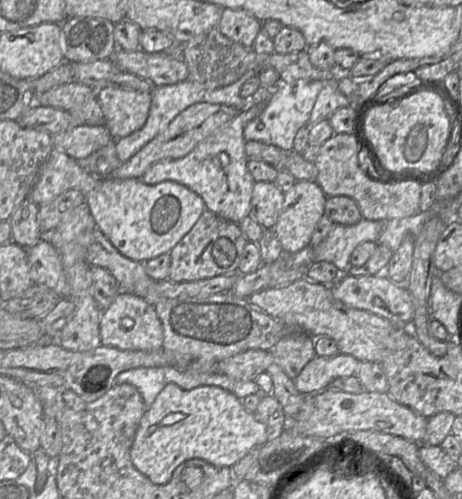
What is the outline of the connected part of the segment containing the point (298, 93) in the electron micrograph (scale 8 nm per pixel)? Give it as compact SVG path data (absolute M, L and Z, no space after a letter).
M280 78L279 85L271 90L267 107L259 117L245 127L243 132L245 141L258 141L285 151L294 151L295 136L303 126L309 123L317 97L324 86L325 82L320 80L281 83Z

